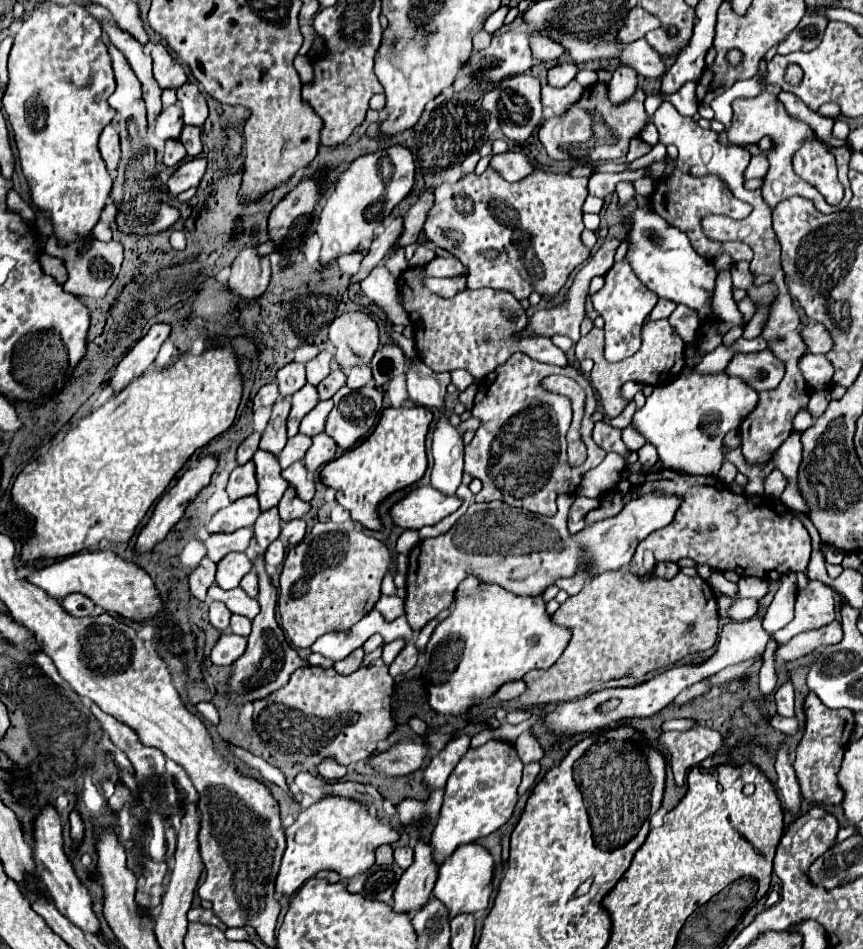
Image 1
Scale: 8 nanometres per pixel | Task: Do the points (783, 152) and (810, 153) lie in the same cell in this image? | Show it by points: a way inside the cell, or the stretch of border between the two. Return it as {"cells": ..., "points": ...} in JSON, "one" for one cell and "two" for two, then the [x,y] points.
{"cells":"two","points":[[818,137],[813,141],[808,141],[797,151],[793,158],[793,168],[804,181],[809,181],[818,189],[828,205],[838,207]]}

